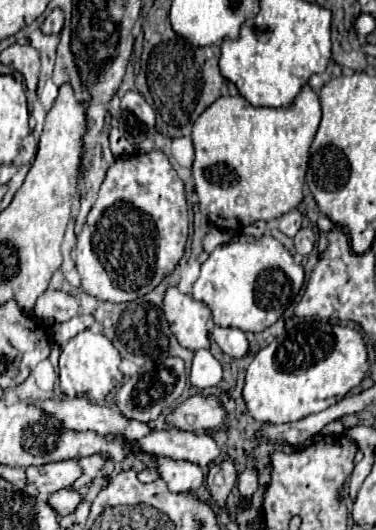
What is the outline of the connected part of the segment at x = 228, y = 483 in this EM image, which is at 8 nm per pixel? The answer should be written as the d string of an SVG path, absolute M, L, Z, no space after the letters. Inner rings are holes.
M214 462L210 466L208 472L208 488L212 492L212 496L218 500L218 504L226 504L226 498L230 494L230 490L234 488L238 478L236 468L230 462Z

